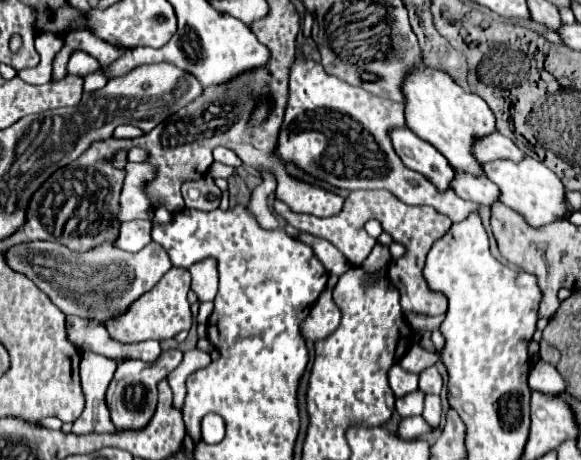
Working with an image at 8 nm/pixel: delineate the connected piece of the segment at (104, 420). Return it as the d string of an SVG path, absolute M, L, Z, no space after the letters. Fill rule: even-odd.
M84 353L80 363L80 377L86 387L86 409L74 421L72 433L116 433L106 405L106 389L116 371L116 363L96 353Z

